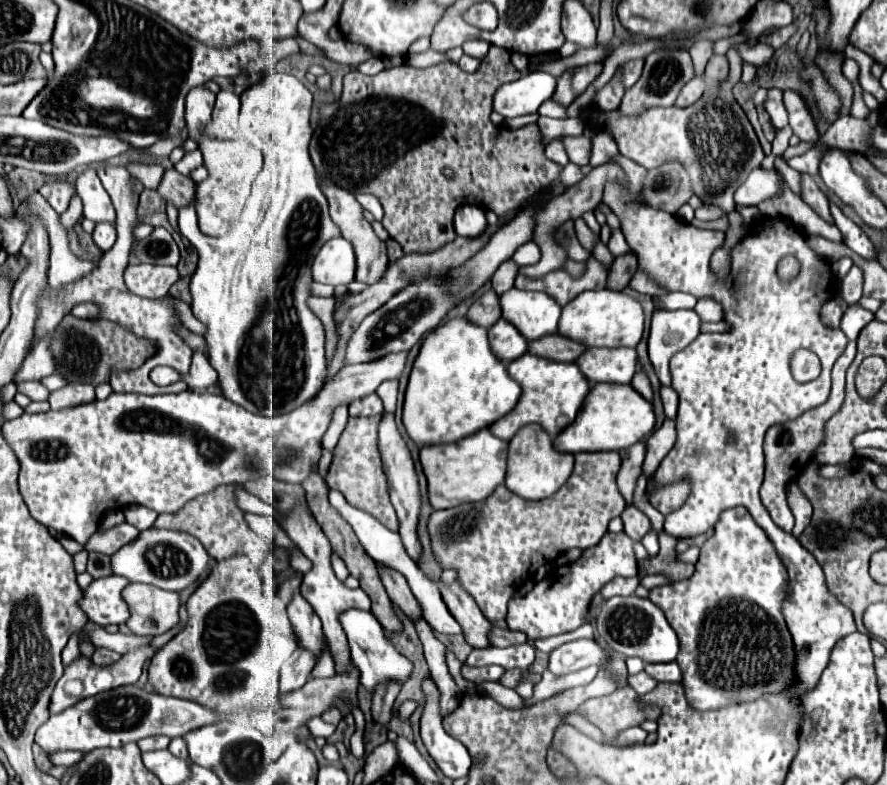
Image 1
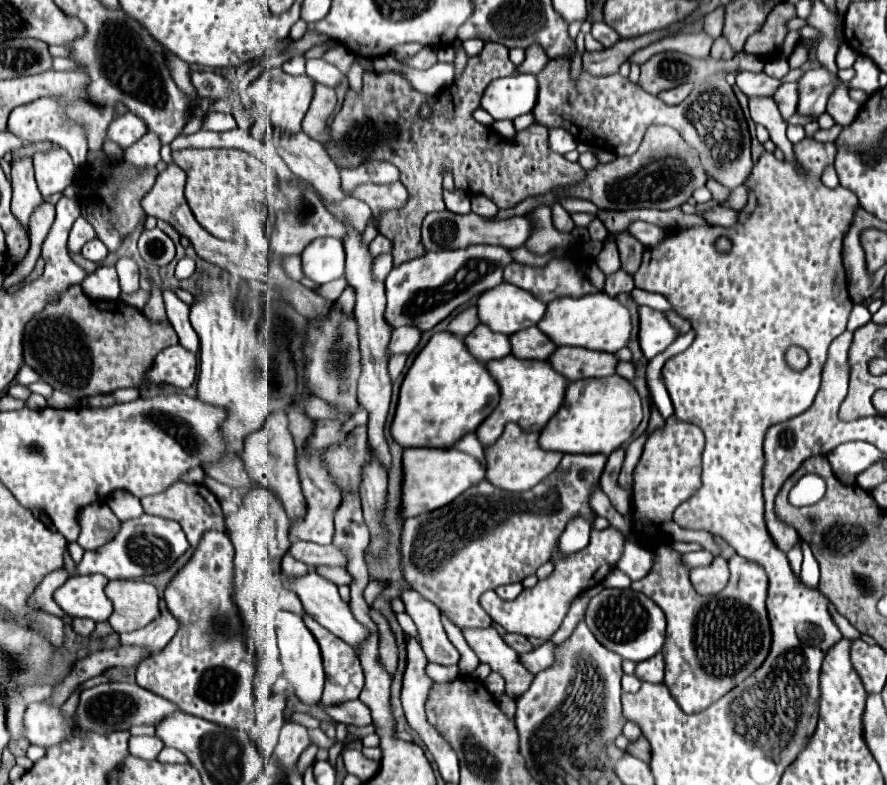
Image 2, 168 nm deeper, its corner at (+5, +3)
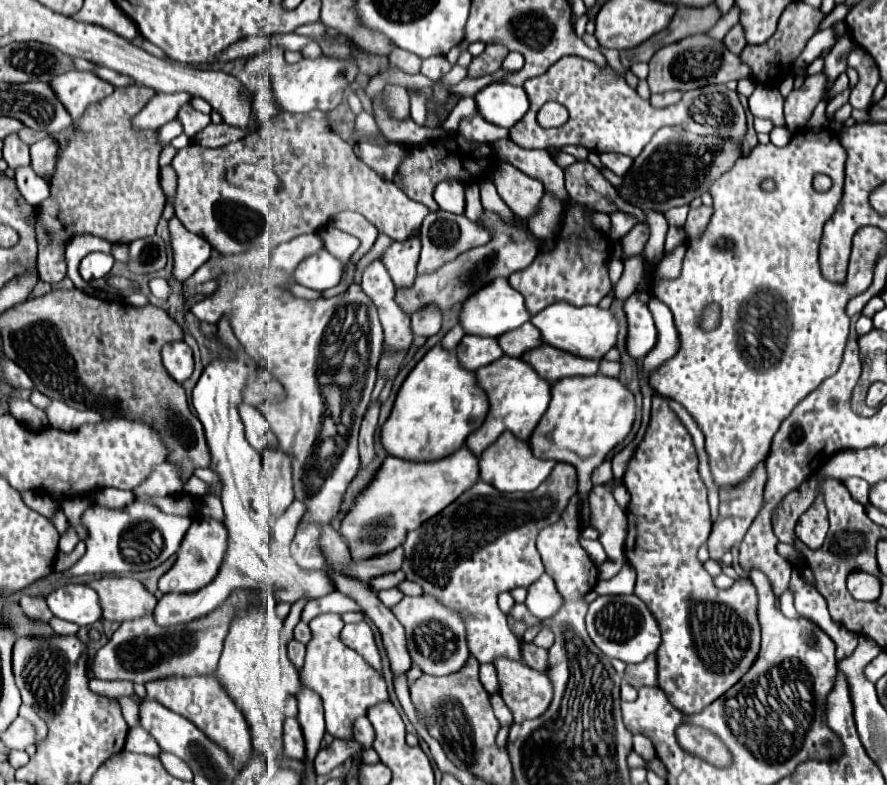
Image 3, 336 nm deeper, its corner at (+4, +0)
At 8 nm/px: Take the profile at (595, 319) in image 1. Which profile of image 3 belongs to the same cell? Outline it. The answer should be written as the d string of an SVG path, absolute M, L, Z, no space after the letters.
M557 301L549 307L545 307L541 313L537 313L531 323L541 331L541 339L547 345L553 345L557 349L563 349L567 353L573 353L583 359L601 359L611 347L617 343L617 321L609 311L603 311L593 305L585 307L573 307L569 303Z

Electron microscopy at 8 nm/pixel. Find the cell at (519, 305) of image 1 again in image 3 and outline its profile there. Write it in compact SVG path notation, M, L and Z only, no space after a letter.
M495 279L495 283L489 283L487 287L475 291L475 295L471 295L471 299L461 305L459 313L459 325L463 327L463 331L479 337L499 337L511 329L521 327L529 319L531 315L525 309L523 295L515 291L507 279Z

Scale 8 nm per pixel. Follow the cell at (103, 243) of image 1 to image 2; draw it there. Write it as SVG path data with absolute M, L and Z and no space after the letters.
M92 238L90 242L86 242L86 244L84 244L84 248L82 248L82 254L84 254L88 260L100 262L102 258L106 258L108 250L106 250L106 246L104 246L104 244L102 244L98 238Z

